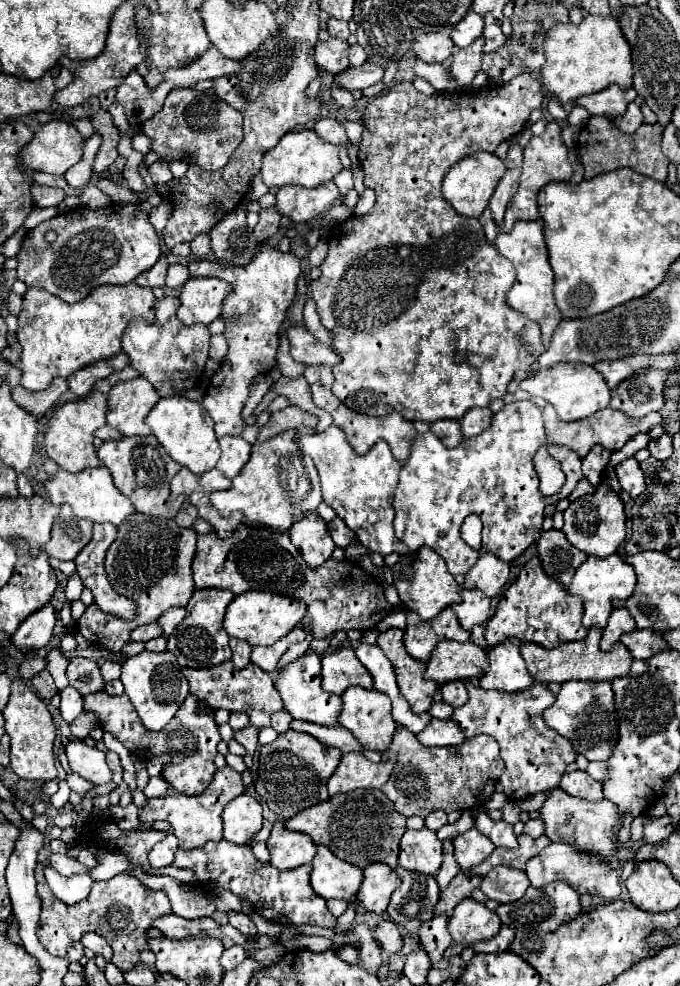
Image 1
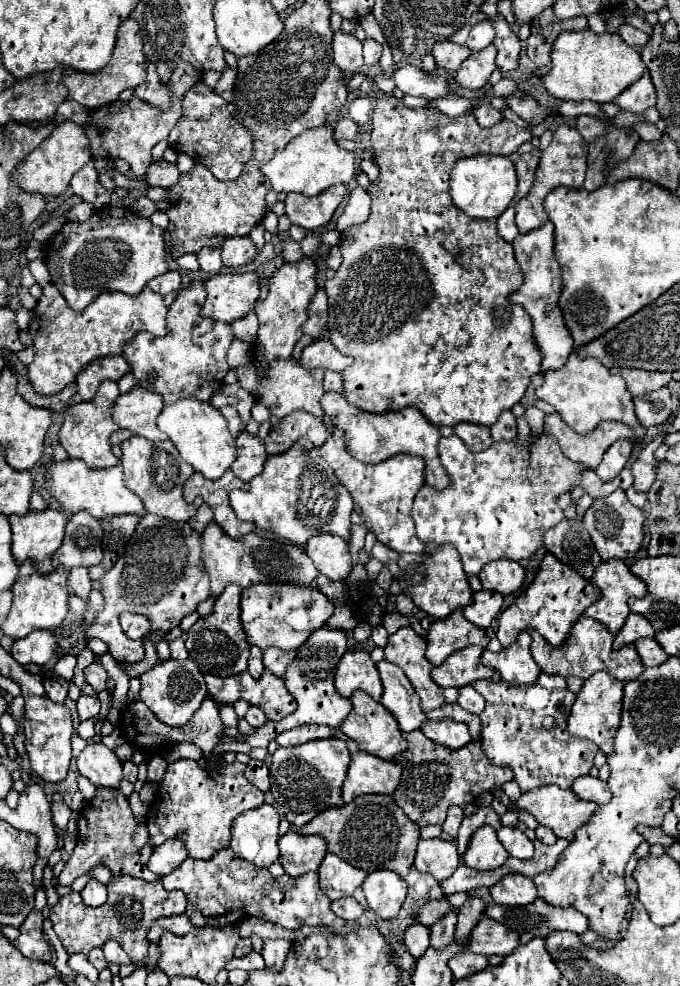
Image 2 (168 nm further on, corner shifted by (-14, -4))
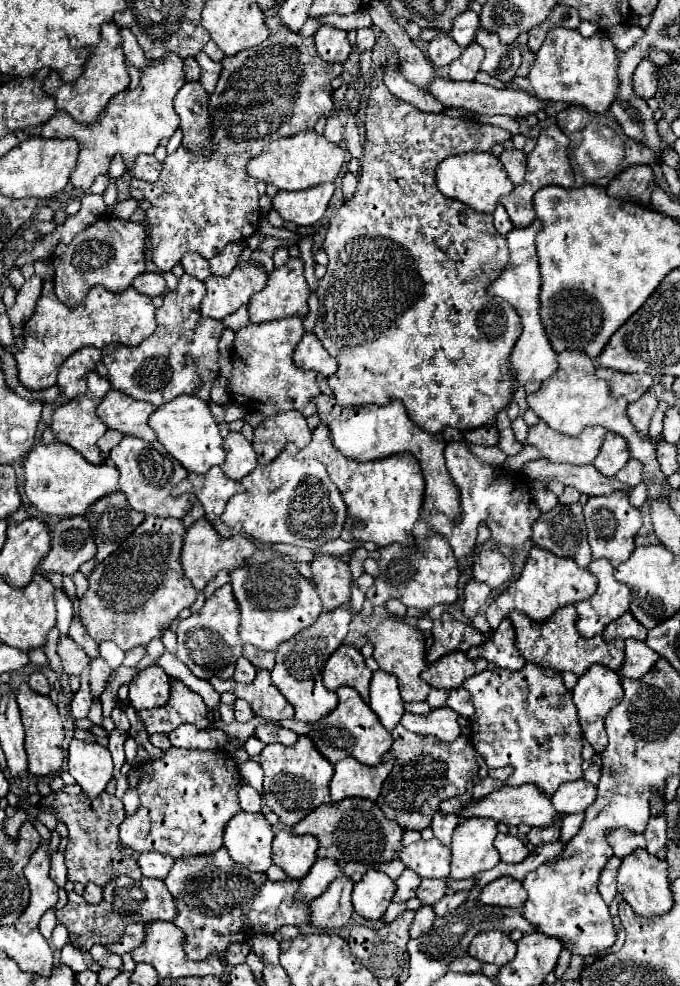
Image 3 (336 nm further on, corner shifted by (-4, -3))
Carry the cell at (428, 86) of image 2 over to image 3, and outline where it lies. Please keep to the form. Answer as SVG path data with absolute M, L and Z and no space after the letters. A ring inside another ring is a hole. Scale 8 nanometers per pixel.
M436 78L432 82L432 88L428 88L428 92L432 92L436 96L436 100L440 100L444 106L466 110L472 114L506 114L512 118L526 118L530 114L538 114L548 108L548 102L542 102L536 96L530 96L528 92L512 90L512 88L496 90L492 86L484 86L478 82L452 82L452 80Z

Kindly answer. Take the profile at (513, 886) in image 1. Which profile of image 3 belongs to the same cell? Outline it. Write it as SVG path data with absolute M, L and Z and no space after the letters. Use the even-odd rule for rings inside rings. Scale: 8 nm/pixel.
M504 876L482 888L480 902L490 906L502 906L502 908L522 908L526 902L526 892L522 882Z

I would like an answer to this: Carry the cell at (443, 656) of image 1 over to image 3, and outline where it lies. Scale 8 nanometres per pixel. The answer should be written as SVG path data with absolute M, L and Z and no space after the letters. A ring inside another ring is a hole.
M452 652L438 662L430 664L424 672L422 678L432 686L432 688L442 688L442 690L454 690L460 688L462 682L478 672L486 670L486 660L470 660L462 652Z

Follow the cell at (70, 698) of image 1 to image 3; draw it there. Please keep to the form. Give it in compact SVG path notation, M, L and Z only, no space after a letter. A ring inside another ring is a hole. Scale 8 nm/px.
M89 666L84 670L83 674L81 674L80 681L80 690L74 694L74 700L72 700L72 714L74 714L78 720L88 716L88 712L90 712L90 704L92 704L89 685Z

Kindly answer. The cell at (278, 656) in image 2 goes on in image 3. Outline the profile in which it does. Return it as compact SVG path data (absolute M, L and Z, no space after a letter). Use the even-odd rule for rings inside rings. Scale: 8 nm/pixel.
M244 644L244 656L258 668L258 670L272 670L274 668L274 652L264 652Z

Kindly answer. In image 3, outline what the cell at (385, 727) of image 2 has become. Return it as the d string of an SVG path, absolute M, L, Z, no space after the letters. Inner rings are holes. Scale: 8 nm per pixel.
M342 686L336 690L338 694L338 706L318 722L310 726L310 738L316 746L316 750L328 760L328 762L338 762L342 758L356 758L358 762L366 766L374 766L376 762L382 760L382 754L390 750L392 746L392 736L386 728L382 728L378 716L370 710L370 706L360 698L360 694L354 688ZM316 734L316 738L314 738Z

